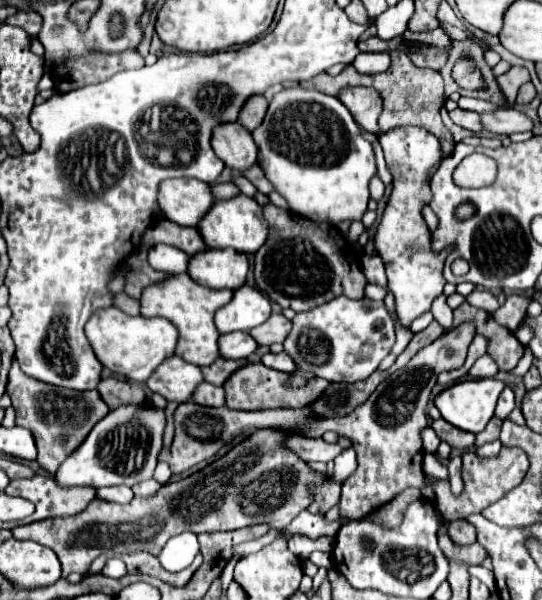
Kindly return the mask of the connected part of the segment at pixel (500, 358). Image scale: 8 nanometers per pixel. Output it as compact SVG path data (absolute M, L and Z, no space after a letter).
M465 301L453 311L453 329L467 321L473 321L475 333L483 335L489 341L487 355L493 357L499 371L507 373L517 367L517 361L523 355L523 345L517 341L517 337L511 331L507 333L507 329L503 325L499 325L489 313L485 313L483 309L471 307Z

